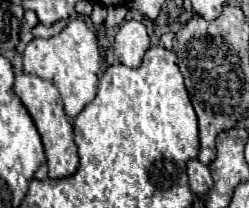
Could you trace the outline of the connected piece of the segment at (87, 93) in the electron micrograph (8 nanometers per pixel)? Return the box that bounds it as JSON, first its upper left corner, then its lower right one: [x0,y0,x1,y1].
[23,16,101,118]

